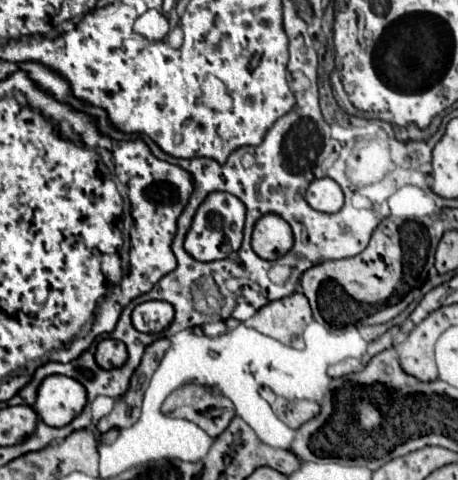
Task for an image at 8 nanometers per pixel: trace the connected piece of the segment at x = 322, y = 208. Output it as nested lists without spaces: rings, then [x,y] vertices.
[[[326,177],[326,179],[318,179],[310,183],[306,191],[306,201],[312,209],[320,213],[338,213],[344,205],[344,195],[338,183]]]

